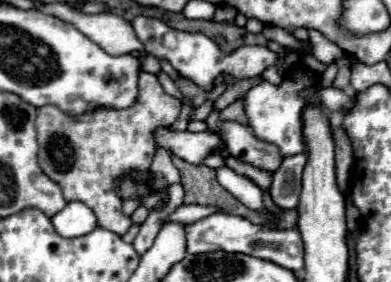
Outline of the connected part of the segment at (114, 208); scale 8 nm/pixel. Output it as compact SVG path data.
M142 71L138 87L138 103L130 109L116 111L100 107L92 113L72 117L56 107L46 105L38 109L36 119L40 169L62 187L66 201L82 201L88 205L98 219L98 227L116 235L124 235L132 225L130 217L122 215L122 199L114 191L118 175L122 175L126 167L138 167L138 171L150 169L156 153L152 129L160 125L172 125L182 109L182 101L164 93L156 75Z

